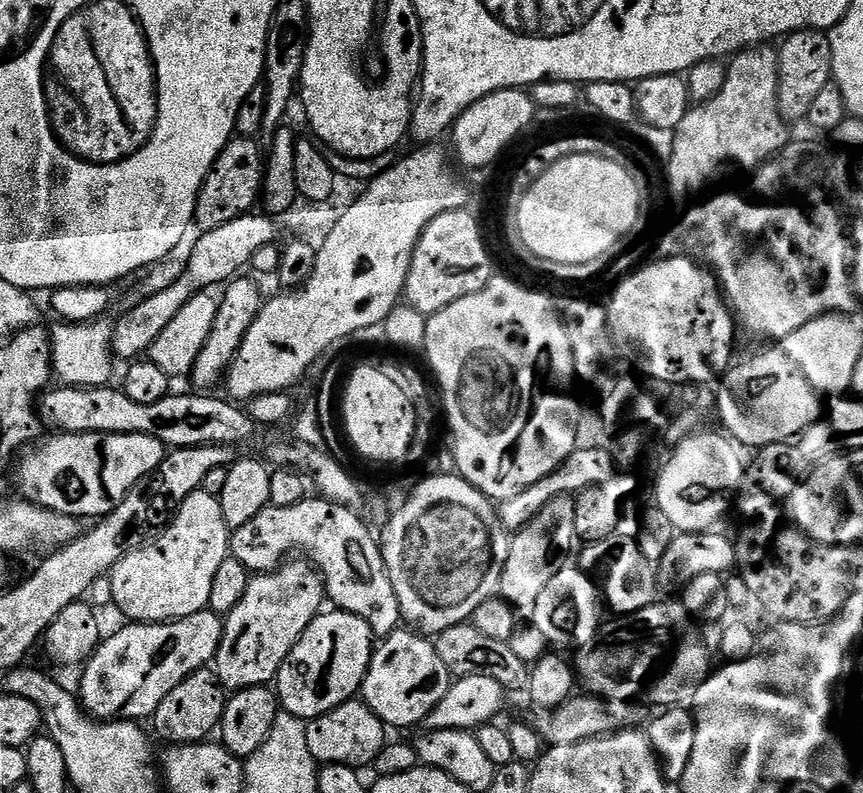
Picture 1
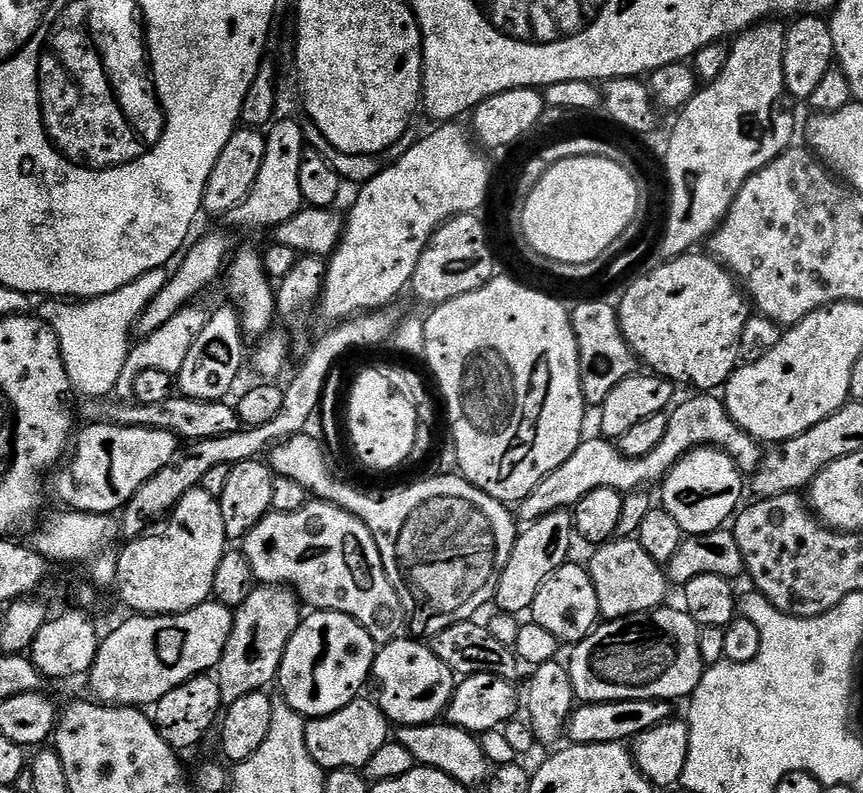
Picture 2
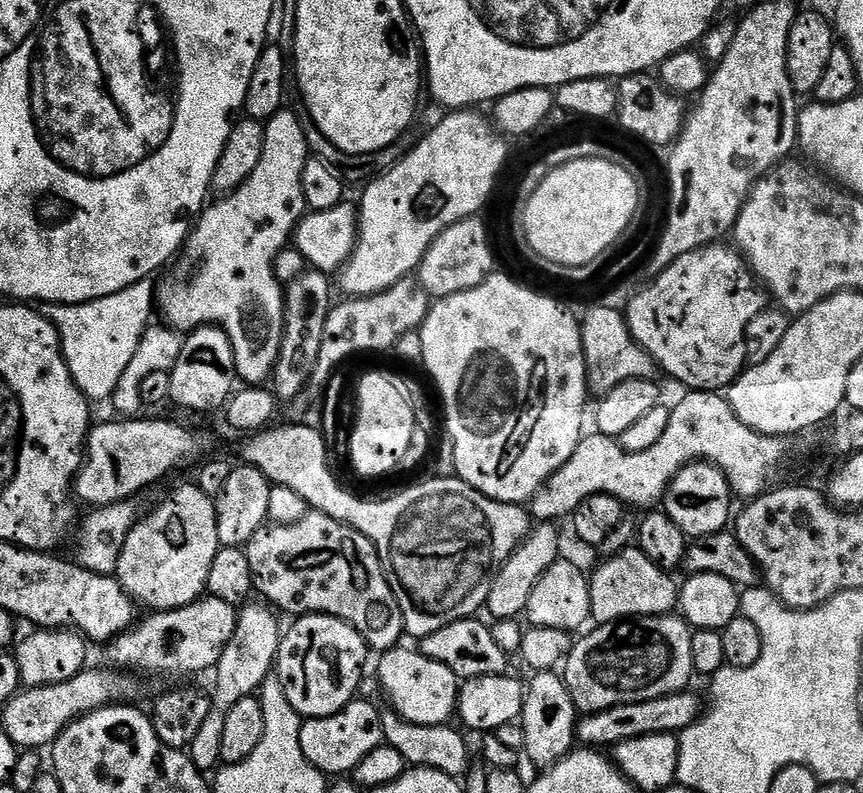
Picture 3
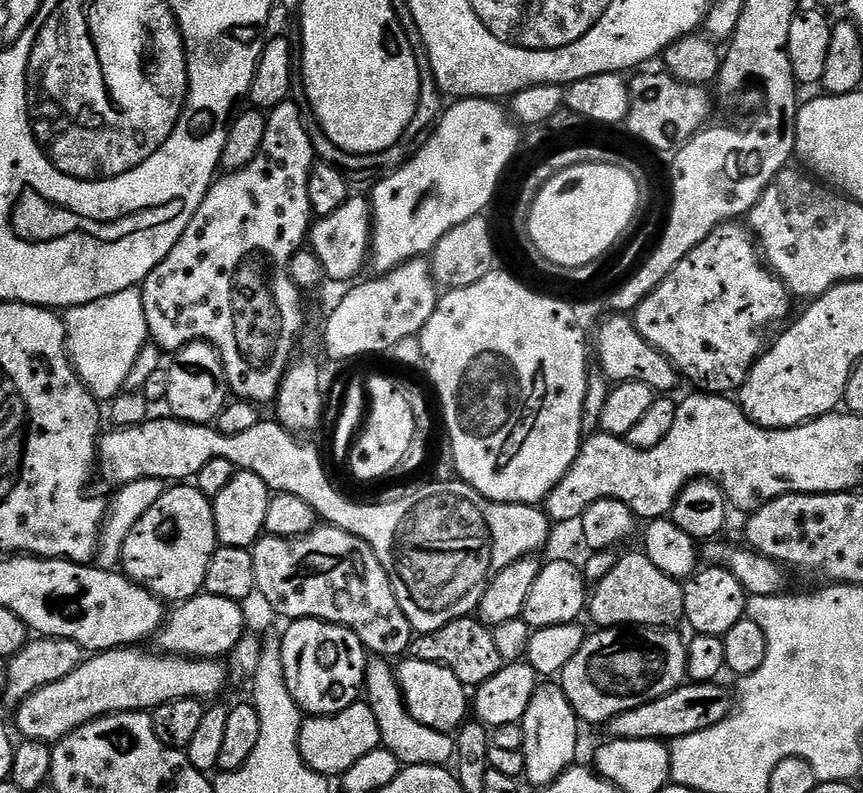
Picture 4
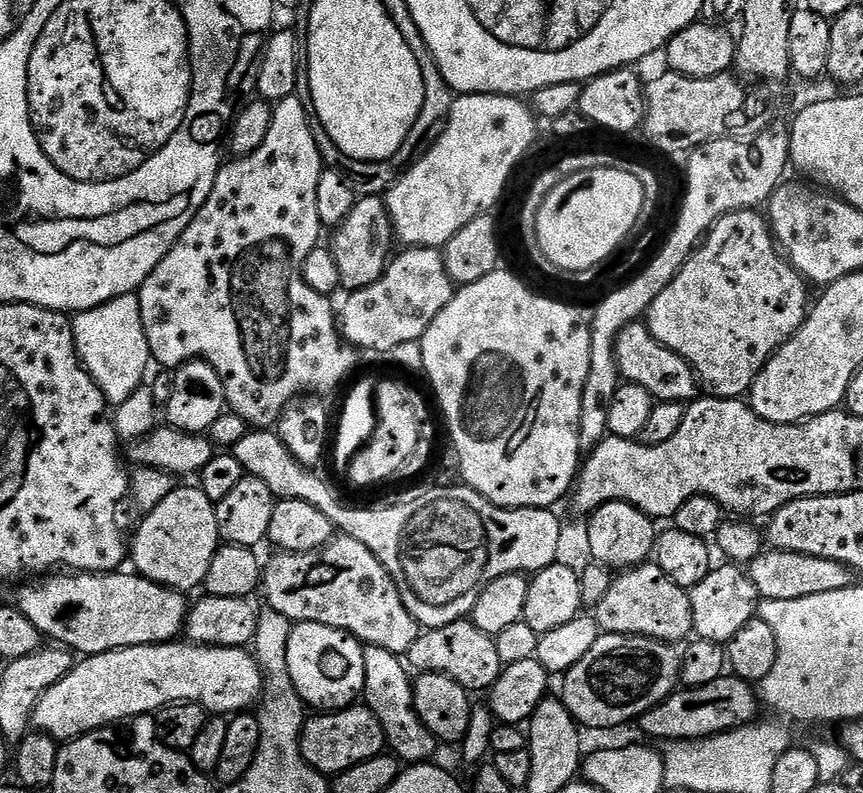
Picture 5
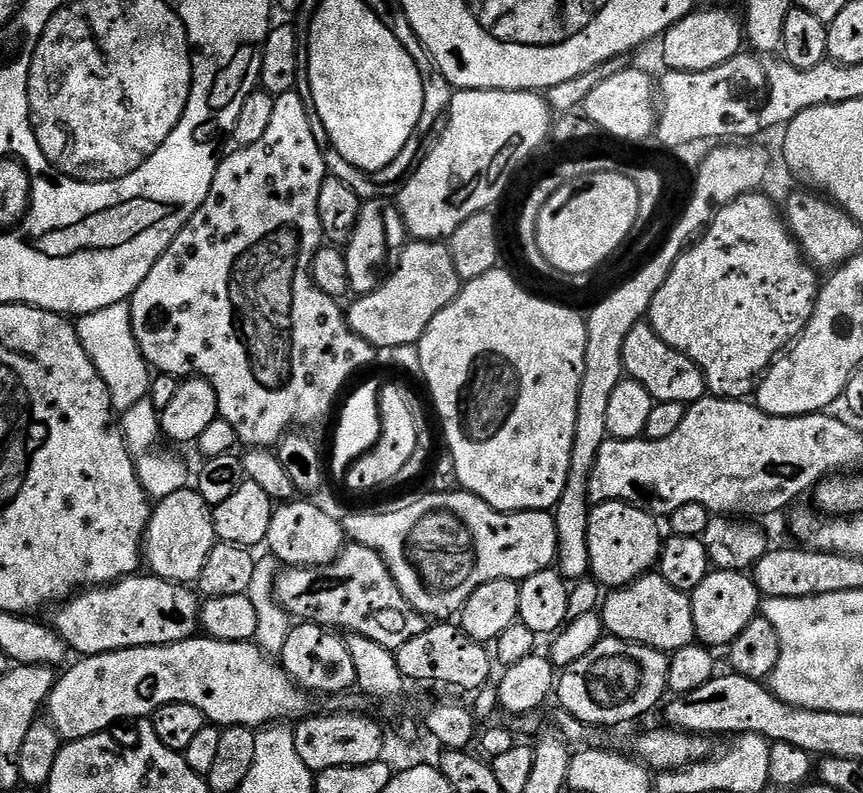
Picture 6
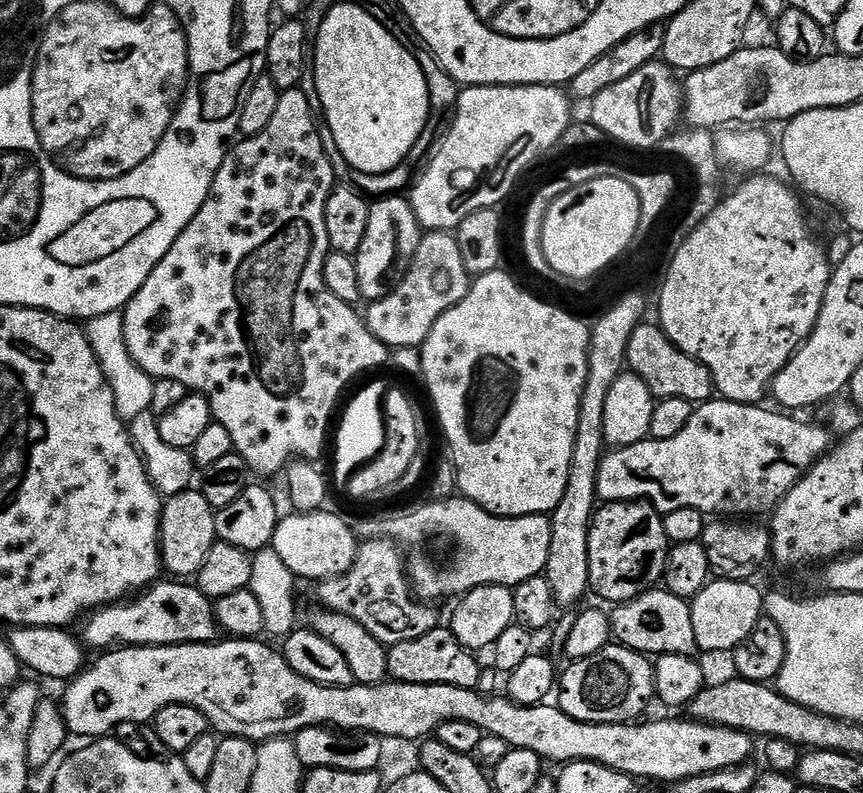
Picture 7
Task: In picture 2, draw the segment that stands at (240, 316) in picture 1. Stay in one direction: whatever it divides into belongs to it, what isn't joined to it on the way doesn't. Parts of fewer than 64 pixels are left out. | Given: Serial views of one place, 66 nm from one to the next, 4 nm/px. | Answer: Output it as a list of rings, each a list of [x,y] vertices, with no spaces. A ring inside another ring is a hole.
[[[227,307],[220,308],[216,313],[212,312],[209,315],[205,328],[187,351],[180,372],[174,376],[174,384],[179,395],[202,402],[224,400],[227,392],[235,386],[236,379],[244,368],[246,337],[244,329],[240,326],[240,313],[235,307]]]

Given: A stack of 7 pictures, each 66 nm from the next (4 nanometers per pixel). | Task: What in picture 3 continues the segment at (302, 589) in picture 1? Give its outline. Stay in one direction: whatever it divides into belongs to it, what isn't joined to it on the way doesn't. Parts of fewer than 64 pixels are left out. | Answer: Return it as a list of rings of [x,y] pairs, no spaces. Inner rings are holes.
[[[249,603],[236,617],[234,638],[230,638],[222,658],[214,669],[216,689],[211,689],[210,692],[212,702],[210,715],[207,716],[206,723],[198,730],[194,742],[190,742],[190,746],[186,749],[194,766],[198,766],[198,770],[205,774],[221,767],[222,733],[226,726],[226,714],[230,714],[230,710],[234,710],[234,705],[242,702],[242,698],[259,693],[265,678],[273,675],[274,672],[276,655],[280,649],[282,627],[280,628],[279,622],[276,621],[275,611],[269,610],[263,603],[260,603],[261,605],[256,603]]]

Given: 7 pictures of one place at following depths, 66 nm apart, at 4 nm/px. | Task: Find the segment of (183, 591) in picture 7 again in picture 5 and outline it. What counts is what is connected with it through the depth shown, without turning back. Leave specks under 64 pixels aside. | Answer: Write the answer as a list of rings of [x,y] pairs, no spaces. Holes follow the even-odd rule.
[[[117,570],[114,572],[77,572],[75,574],[48,574],[43,578],[33,579],[31,582],[25,583],[24,589],[20,592],[20,601],[18,607],[20,613],[25,616],[30,622],[34,622],[34,626],[40,631],[41,637],[50,639],[52,642],[59,642],[63,647],[71,650],[73,653],[83,654],[85,657],[97,656],[103,652],[113,652],[119,648],[133,648],[134,646],[146,646],[147,644],[166,644],[177,639],[176,636],[185,631],[186,621],[188,619],[188,610],[190,607],[189,601],[184,601],[185,593],[175,588],[163,588],[161,584],[156,584],[153,580],[148,580],[139,574],[131,574],[127,576],[124,570]]]

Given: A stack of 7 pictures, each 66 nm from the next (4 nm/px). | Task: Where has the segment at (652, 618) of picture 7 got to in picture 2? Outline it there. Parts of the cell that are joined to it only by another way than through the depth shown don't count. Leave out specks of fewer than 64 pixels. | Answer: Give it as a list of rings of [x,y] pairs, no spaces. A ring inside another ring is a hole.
[[[613,538],[595,549],[592,561],[586,567],[592,575],[594,590],[598,594],[598,606],[605,621],[620,620],[639,612],[653,612],[661,607],[670,591],[665,569],[646,550],[642,550],[639,539]]]

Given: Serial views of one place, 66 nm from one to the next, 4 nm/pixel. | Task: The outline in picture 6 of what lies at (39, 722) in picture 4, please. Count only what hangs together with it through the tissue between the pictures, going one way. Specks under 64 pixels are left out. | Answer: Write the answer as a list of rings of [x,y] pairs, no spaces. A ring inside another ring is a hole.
[[[211,638],[200,639],[183,640],[177,644],[153,644],[151,648],[120,648],[117,652],[103,652],[97,656],[86,656],[77,659],[77,664],[65,676],[63,673],[57,679],[56,684],[52,687],[51,694],[48,695],[46,701],[46,719],[48,723],[56,727],[56,732],[60,735],[61,741],[71,742],[73,740],[81,740],[87,736],[96,736],[99,732],[107,732],[113,727],[111,724],[116,724],[119,720],[136,722],[141,718],[151,717],[153,712],[157,712],[162,706],[166,706],[170,702],[186,702],[190,706],[198,706],[198,710],[202,710],[205,721],[211,722],[221,729],[243,726],[243,728],[259,730],[277,722],[299,722],[313,711],[313,697],[305,689],[301,688],[275,659],[269,658],[265,653],[261,652],[255,643],[239,644],[238,642],[226,642],[225,640],[214,640]]]

